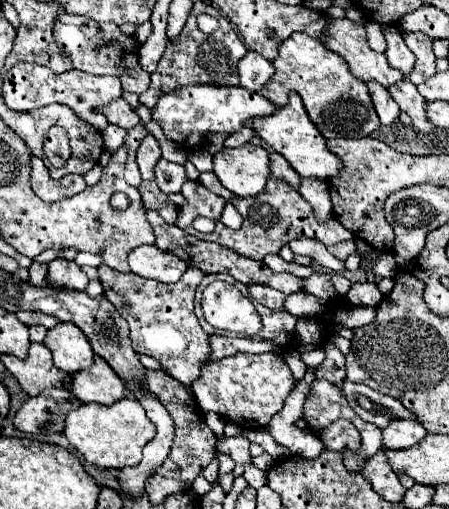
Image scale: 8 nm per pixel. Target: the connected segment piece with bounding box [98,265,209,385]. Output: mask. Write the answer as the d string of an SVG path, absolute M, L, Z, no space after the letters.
M106 265L98 267L98 274L105 297L129 323L129 335L135 351L161 361L171 377L191 385L199 375L199 367L207 363L205 355L209 355L209 337L203 333L193 313L195 287L201 283L205 273L197 271L197 267L189 267L181 281L173 285L145 279L132 272L121 273Z

